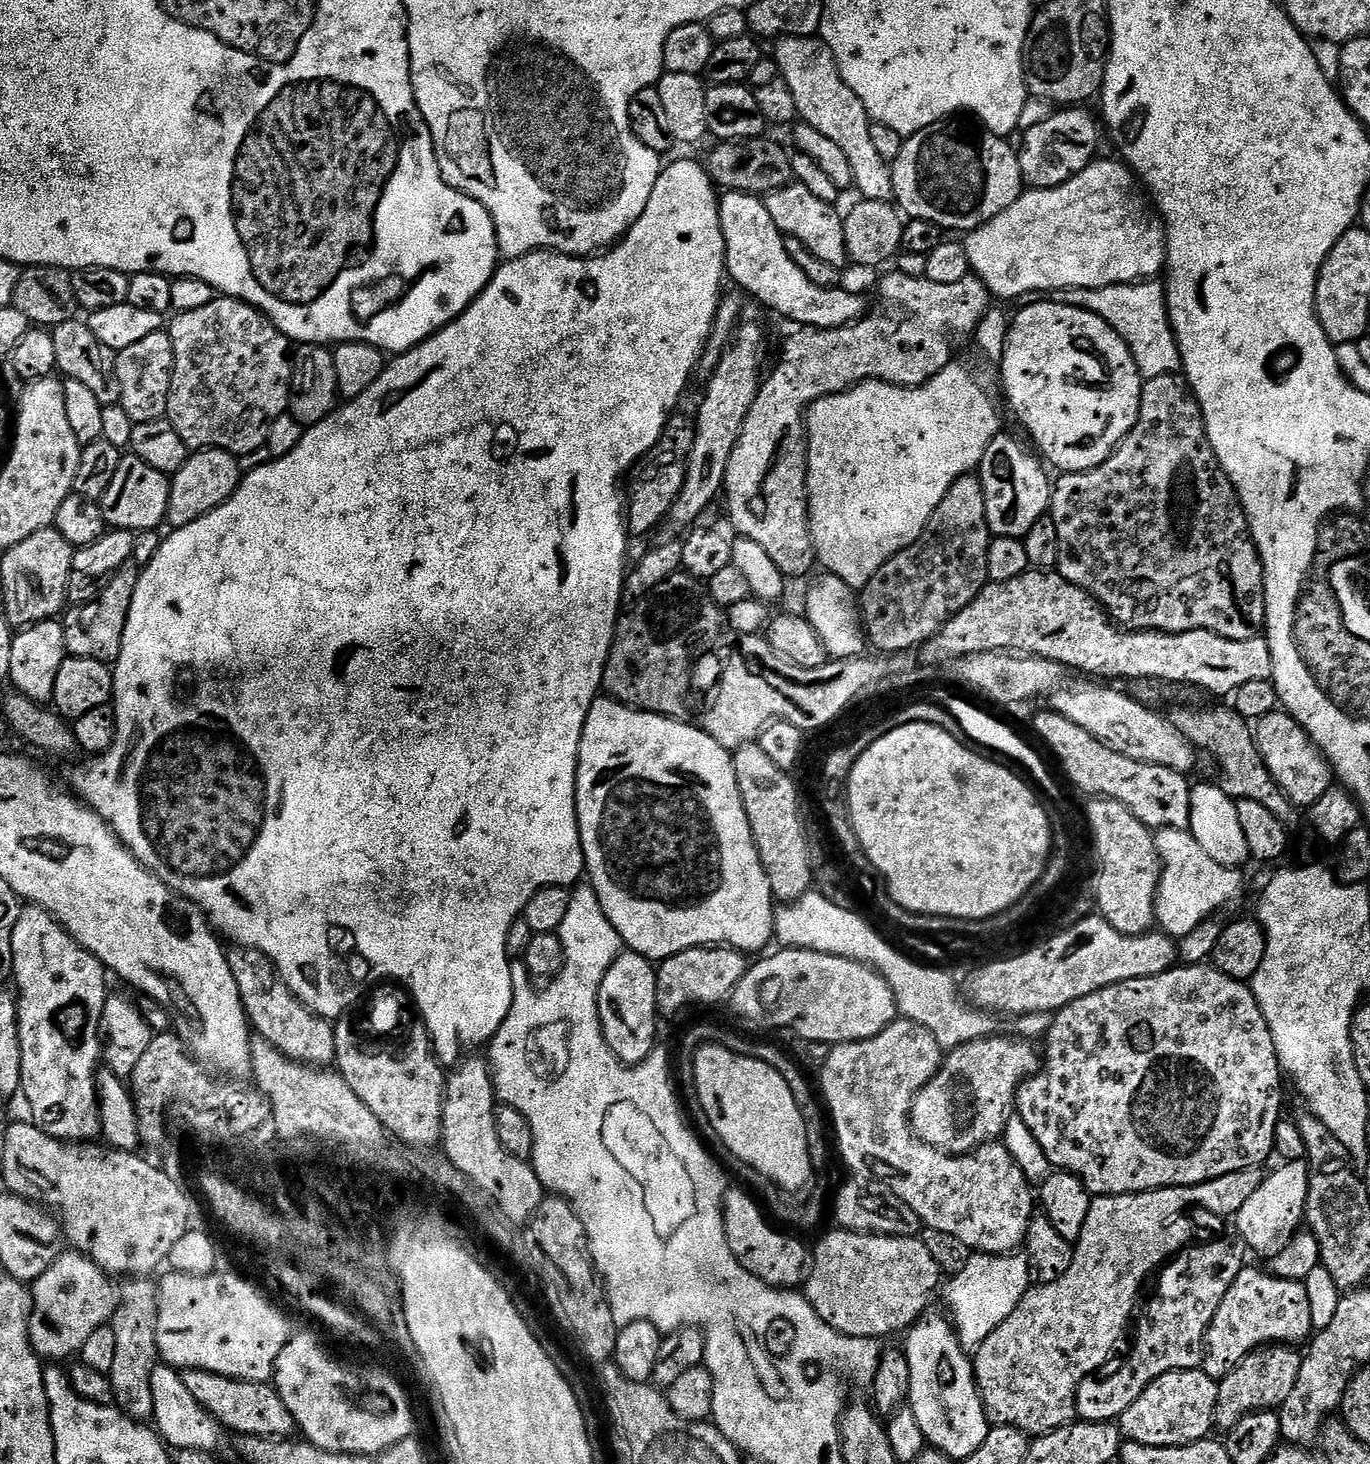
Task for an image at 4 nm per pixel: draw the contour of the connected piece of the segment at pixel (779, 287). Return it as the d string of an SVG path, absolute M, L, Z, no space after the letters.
M725 191L720 196L720 225L724 235L724 262L727 275L744 292L749 292L760 304L773 308L780 316L793 320L793 325L805 328L840 328L843 324L854 324L865 315L864 300L856 292L847 292L844 286L823 288L814 286L802 270L798 270L794 258L784 245L784 233L774 226L774 218L770 218L770 210L766 210L763 199L745 192Z

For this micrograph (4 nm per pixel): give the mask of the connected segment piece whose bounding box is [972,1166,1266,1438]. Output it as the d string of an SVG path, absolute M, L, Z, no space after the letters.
M1257 1166L1222 1174L1222 1178L1190 1188L1153 1188L1151 1192L1095 1197L1090 1214L1086 1214L1086 1226L1082 1226L1082 1234L1075 1245L1070 1270L1066 1270L1058 1282L1029 1287L1014 1314L1010 1314L1010 1318L1006 1318L1006 1322L1002 1322L1002 1326L998 1326L974 1353L972 1371L976 1373L976 1389L980 1391L980 1401L989 1421L996 1426L1005 1424L1027 1432L1032 1438L1073 1423L1077 1419L1078 1386L1087 1376L1099 1373L1099 1368L1111 1358L1116 1343L1128 1328L1132 1311L1133 1316L1137 1311L1136 1295L1144 1279L1189 1247L1192 1224L1184 1217L1188 1207L1200 1204L1201 1210L1212 1216L1231 1217L1262 1186L1265 1177L1265 1169Z

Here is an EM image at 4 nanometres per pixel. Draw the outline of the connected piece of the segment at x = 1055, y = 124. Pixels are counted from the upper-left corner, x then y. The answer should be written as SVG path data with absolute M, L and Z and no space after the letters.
M1068 106L1063 110L1053 111L1046 122L1023 129L1024 141L1018 153L1020 169L1025 185L1033 188L1053 188L1074 178L1086 166L1097 159L1096 147L1100 144L1102 124L1087 112L1084 106Z

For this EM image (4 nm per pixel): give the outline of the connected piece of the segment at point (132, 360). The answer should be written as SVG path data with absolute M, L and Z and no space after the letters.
M161 330L134 342L134 346L126 346L126 350L116 353L116 377L120 387L119 405L124 408L133 424L163 420L168 415L168 395L174 370L174 342L168 337L167 331Z

